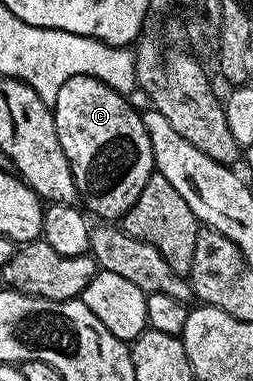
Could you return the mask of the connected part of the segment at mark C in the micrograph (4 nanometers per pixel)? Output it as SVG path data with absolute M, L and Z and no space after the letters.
M82 75L69 77L69 81L61 85L61 93L57 93L57 101L53 105L57 137L73 169L73 177L79 190L82 206L92 216L93 214L100 215L103 218L100 220L103 221L122 220L127 210L133 205L133 201L141 197L141 189L145 189L145 181L149 181L149 177L155 171L155 158L149 141L149 133L143 124L142 114L131 108L131 101L128 96L117 93L109 85L88 75Z

